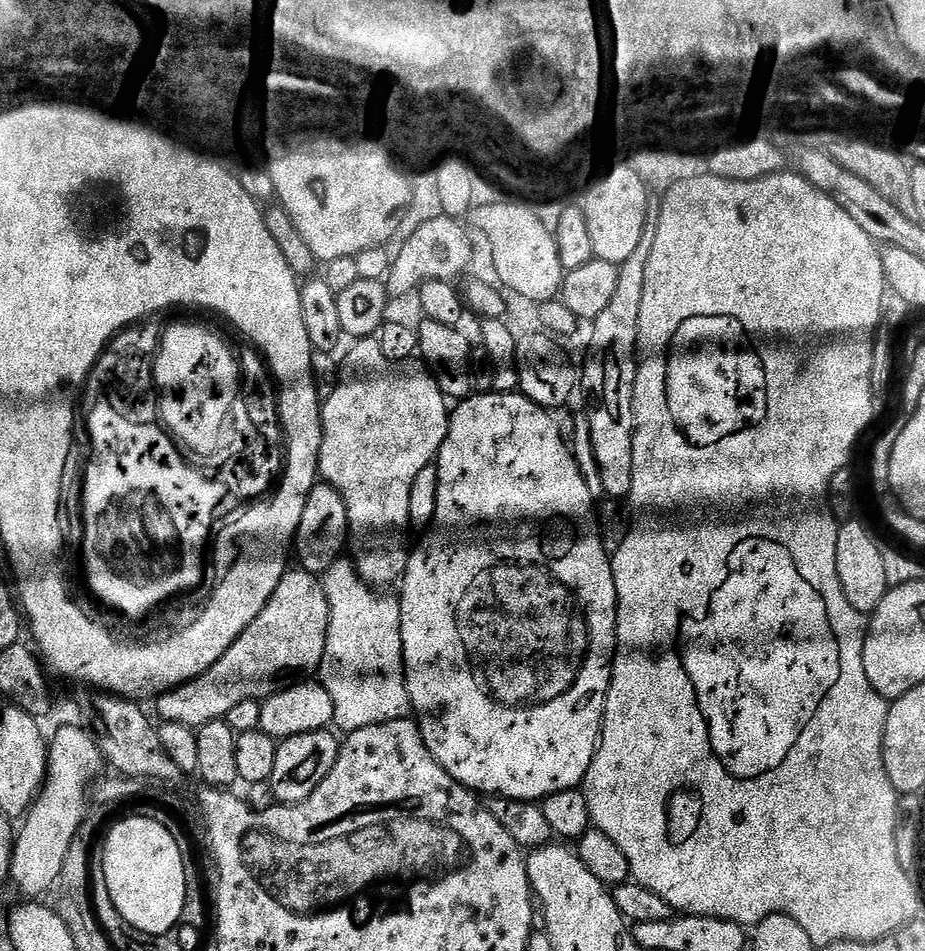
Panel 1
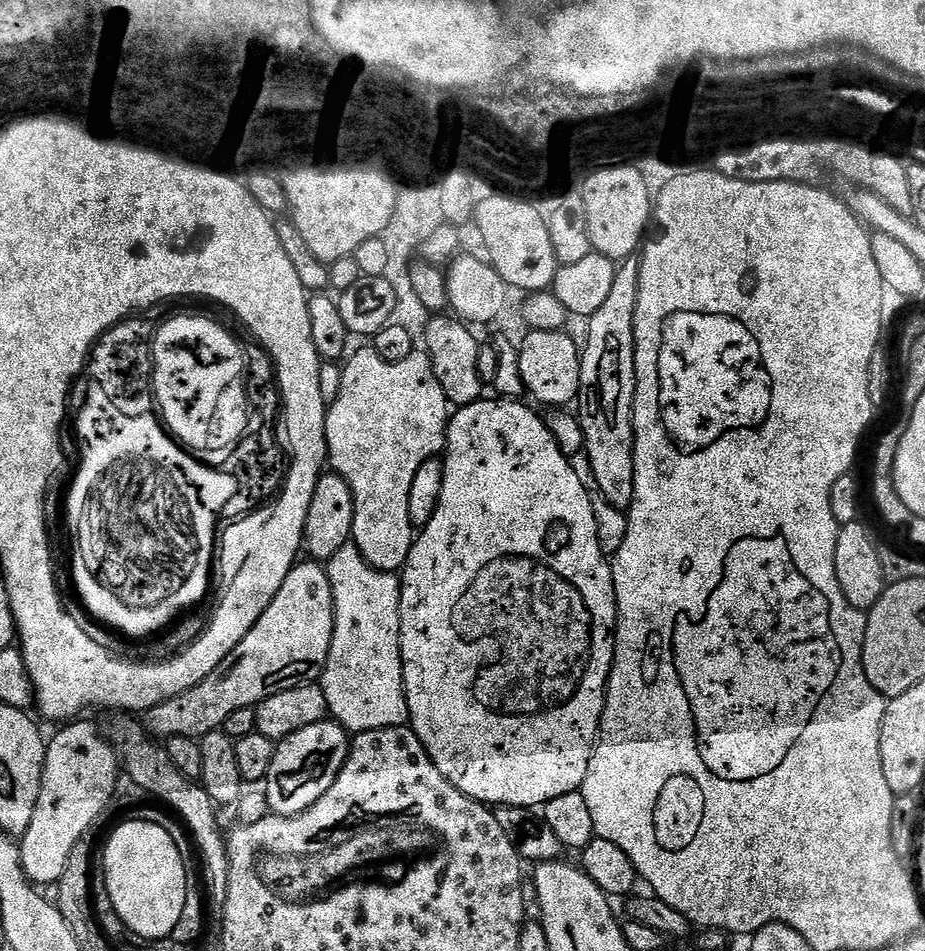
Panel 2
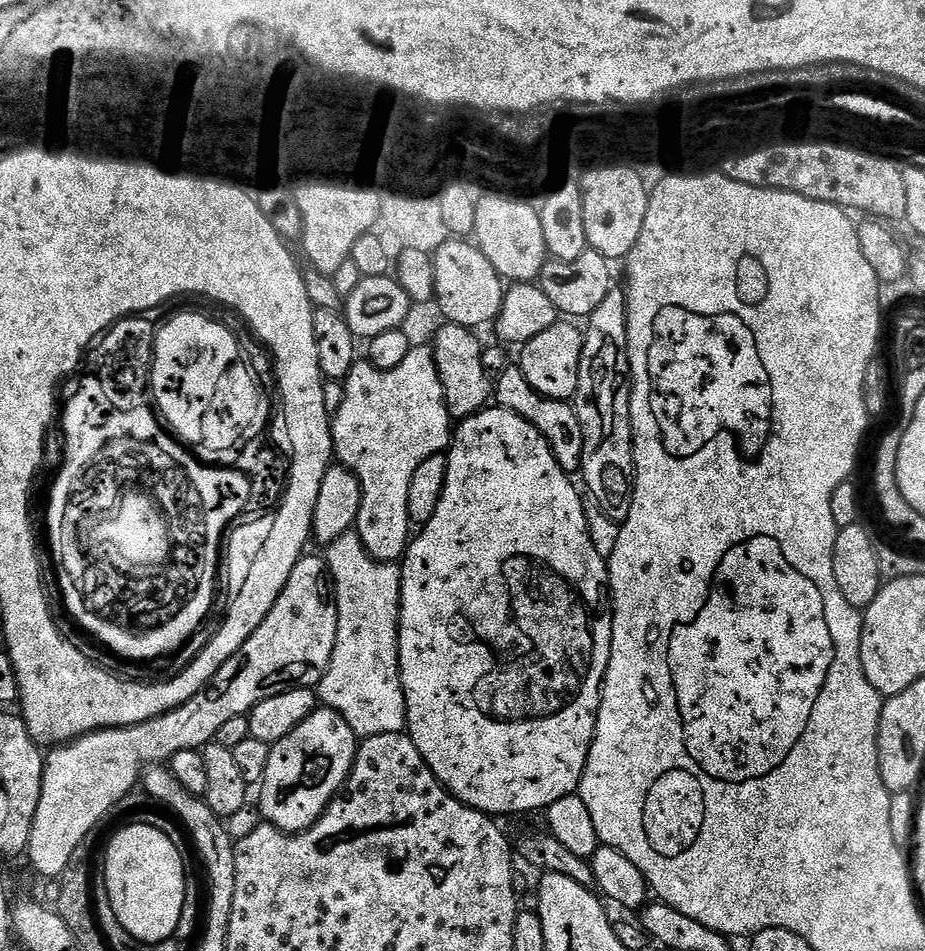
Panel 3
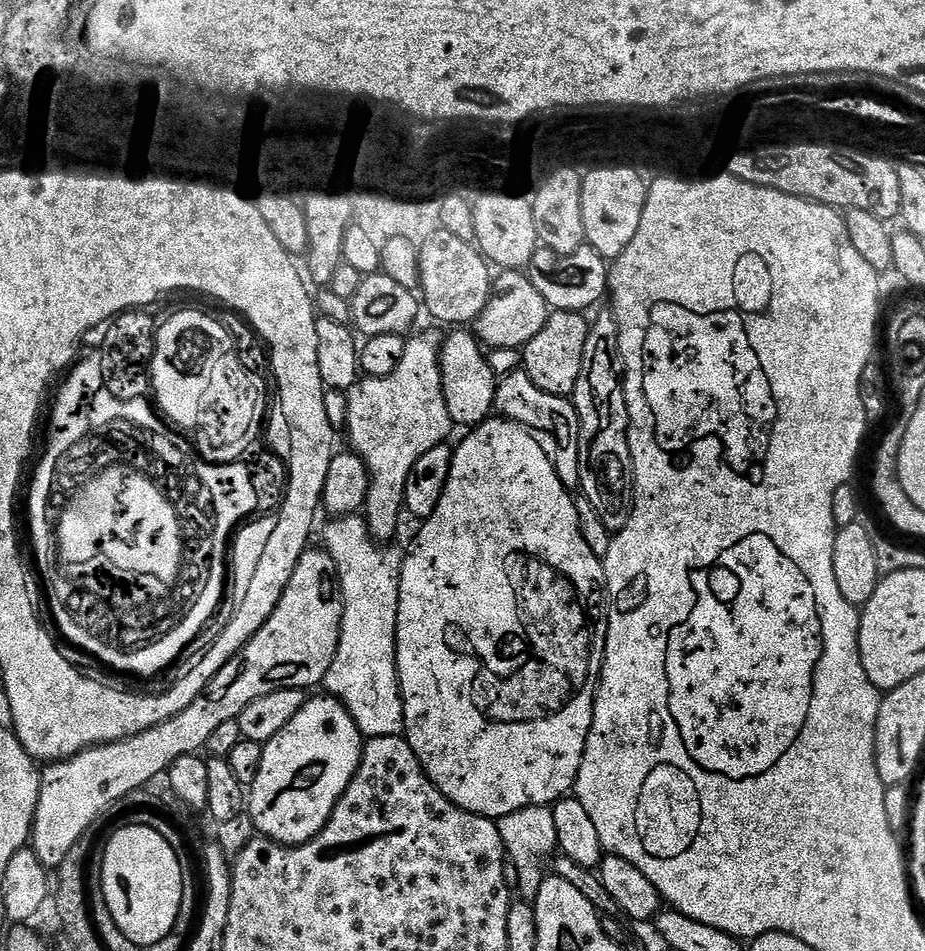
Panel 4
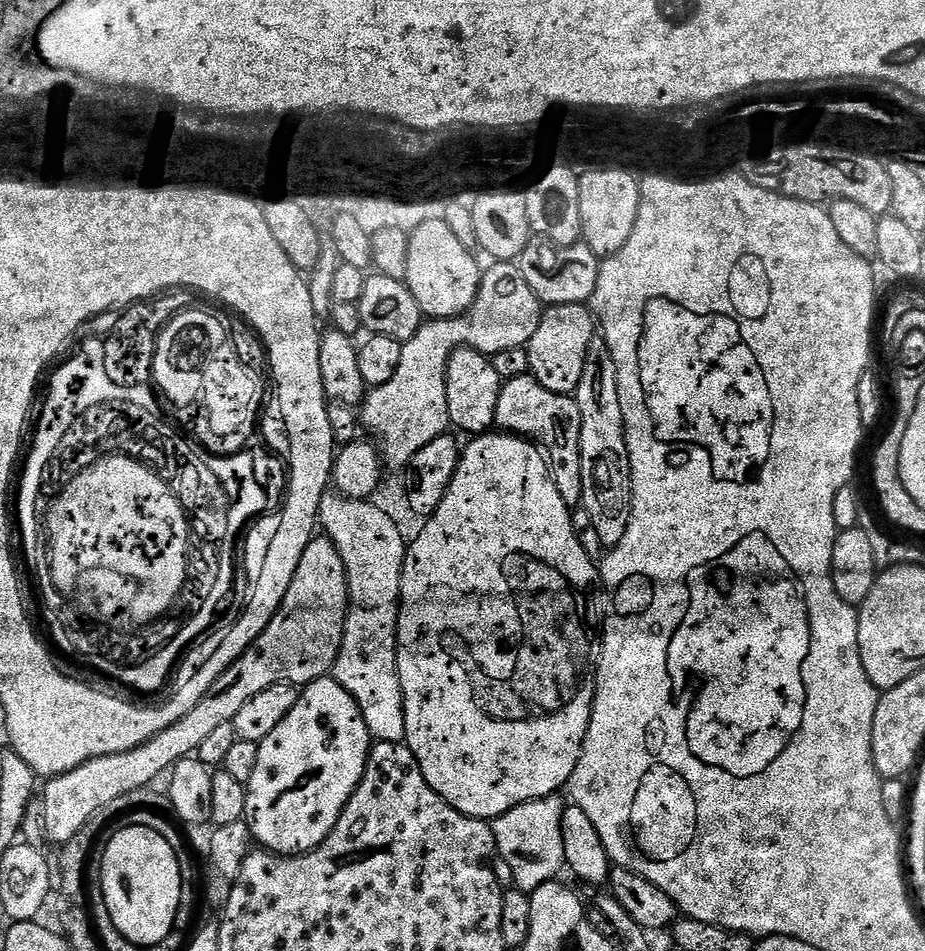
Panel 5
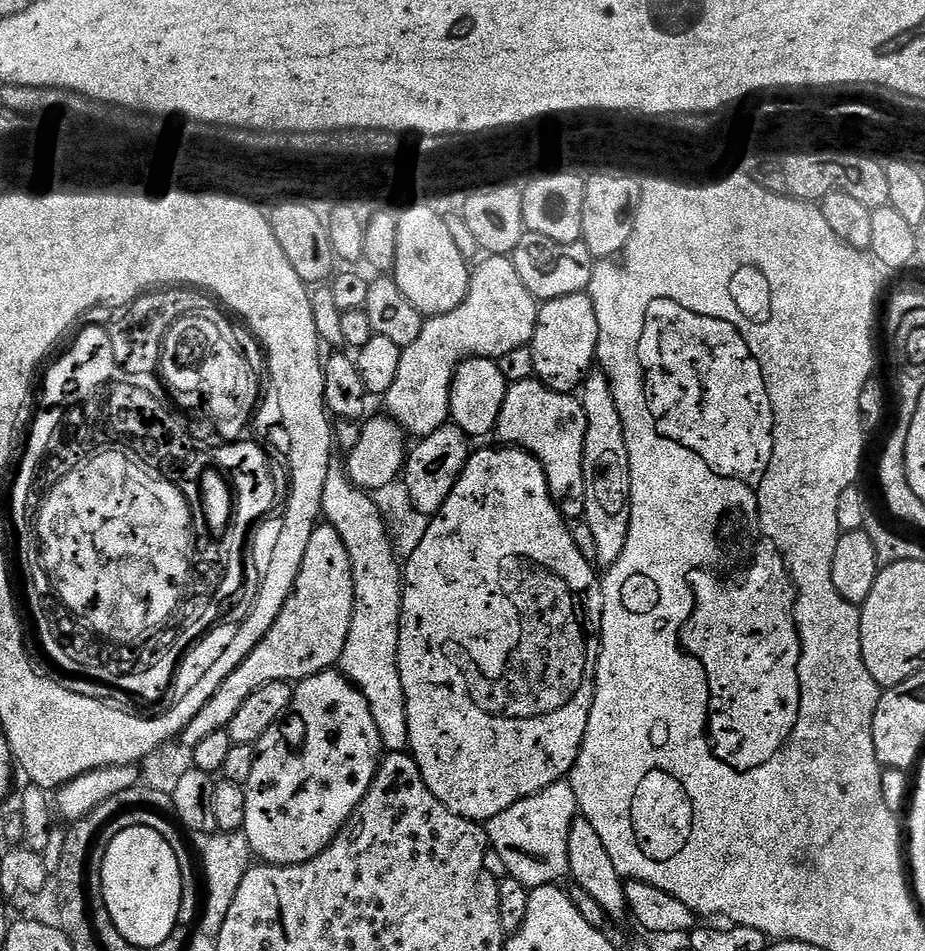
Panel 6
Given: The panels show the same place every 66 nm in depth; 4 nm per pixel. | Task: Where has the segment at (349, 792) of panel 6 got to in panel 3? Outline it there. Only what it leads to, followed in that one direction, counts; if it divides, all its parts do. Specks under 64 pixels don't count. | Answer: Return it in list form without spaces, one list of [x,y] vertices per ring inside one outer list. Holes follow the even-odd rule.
[[[317,707],[316,711],[310,714],[310,718],[306,718],[306,722],[298,725],[286,738],[271,745],[270,762],[266,766],[264,779],[258,785],[258,811],[261,817],[283,832],[305,832],[307,828],[314,826],[314,822],[318,822],[328,805],[336,799],[348,780],[348,775],[352,773],[357,747],[356,731],[348,725],[346,718],[342,718],[342,714],[338,714],[333,708]]]

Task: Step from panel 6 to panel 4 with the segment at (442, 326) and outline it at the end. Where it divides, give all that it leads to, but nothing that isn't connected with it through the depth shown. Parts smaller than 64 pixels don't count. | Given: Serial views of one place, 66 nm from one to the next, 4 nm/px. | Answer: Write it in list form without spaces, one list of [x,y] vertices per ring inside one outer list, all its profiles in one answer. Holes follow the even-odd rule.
[[[504,270],[495,277],[494,288],[496,293],[488,299],[484,313],[474,321],[474,332],[485,345],[493,344],[496,348],[523,349],[546,326],[550,309],[546,298],[534,290],[528,281],[527,275],[520,270]],[[424,332],[421,336],[413,335],[408,340],[406,354],[394,374],[386,374],[386,378],[374,378],[373,376],[361,379],[348,397],[348,423],[346,433],[351,451],[361,456],[368,473],[372,479],[372,485],[368,491],[368,503],[366,505],[366,519],[372,535],[381,542],[391,541],[391,536],[400,528],[400,512],[405,511],[404,491],[408,475],[413,466],[434,446],[445,443],[448,435],[454,431],[454,425],[450,418],[450,410],[446,410],[446,398],[442,390],[442,374],[440,373],[440,346],[441,333]]]

